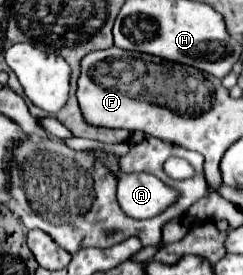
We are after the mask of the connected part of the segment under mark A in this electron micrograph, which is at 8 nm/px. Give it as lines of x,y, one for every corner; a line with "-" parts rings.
90,149
90,151
118,179
116,195
126,215
134,219
150,219
178,201
180,193
174,187
164,185
158,177
150,173
122,173
118,165
118,159
120,159
118,155
106,153
100,149

